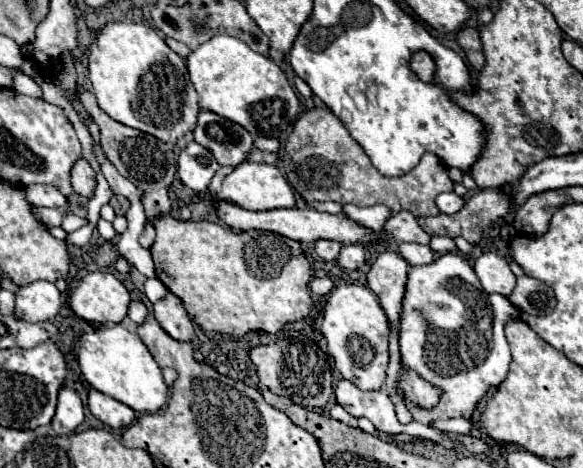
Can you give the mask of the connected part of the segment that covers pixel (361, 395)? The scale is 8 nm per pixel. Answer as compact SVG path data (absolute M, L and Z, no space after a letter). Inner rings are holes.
M340 379L334 389L336 403L342 405L352 417L366 417L372 421L372 425L386 435L398 435L408 433L412 437L420 437L424 441L440 441L442 435L438 435L434 429L412 423L412 425L400 425L394 413L394 407L384 391L362 391L354 383Z

